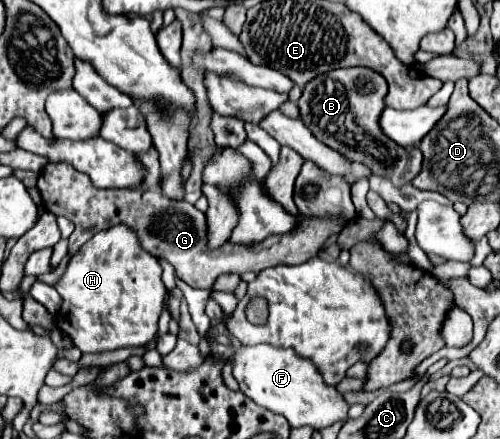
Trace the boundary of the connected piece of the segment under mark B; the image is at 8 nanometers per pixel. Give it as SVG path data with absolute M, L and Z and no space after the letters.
M370 67L332 69L328 73L314 77L304 87L302 97L298 99L298 109L300 119L318 141L340 151L352 161L368 165L372 173L384 175L392 179L394 185L400 187L410 183L420 173L422 153L420 149L410 149L406 153L404 147L396 145L382 133L378 117L384 111L386 91L388 91L386 79L380 73L372 71Z

